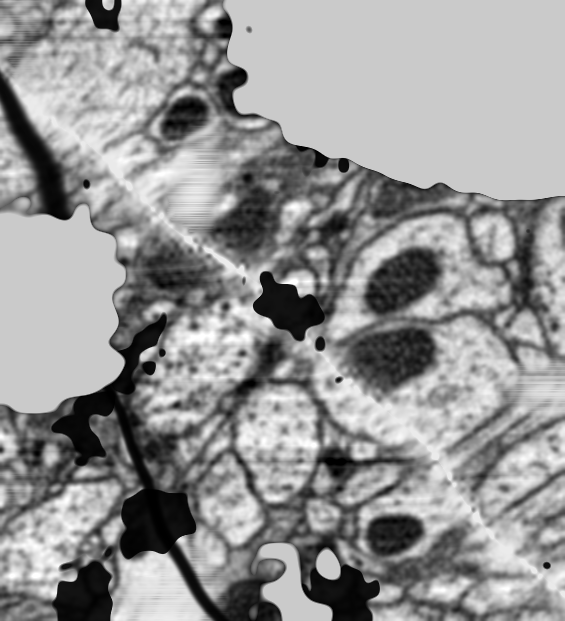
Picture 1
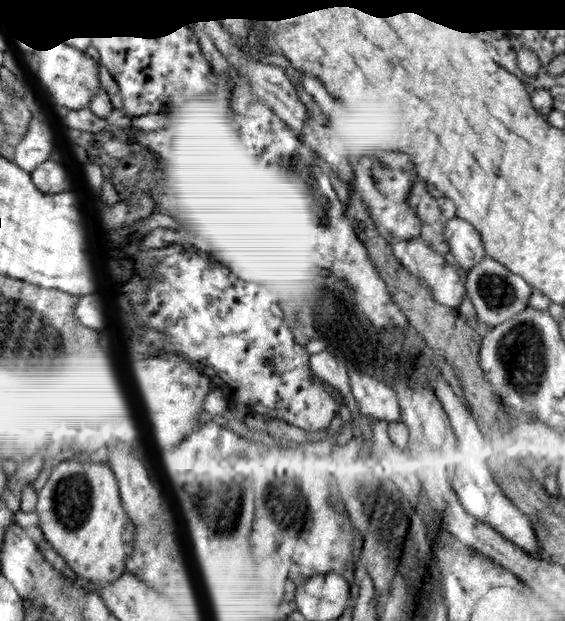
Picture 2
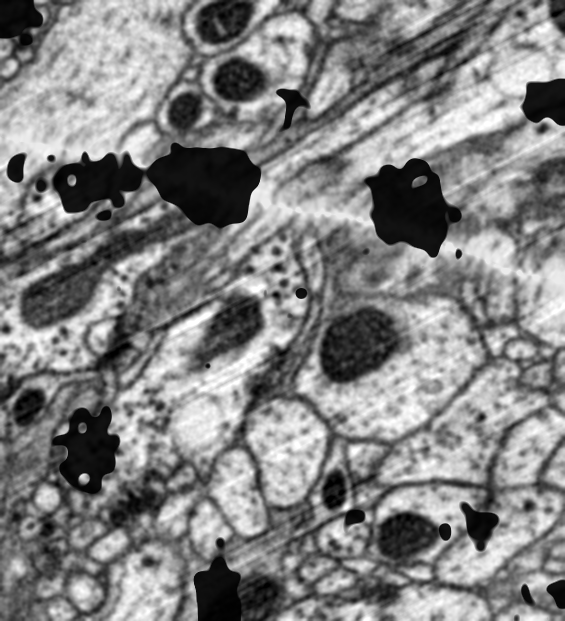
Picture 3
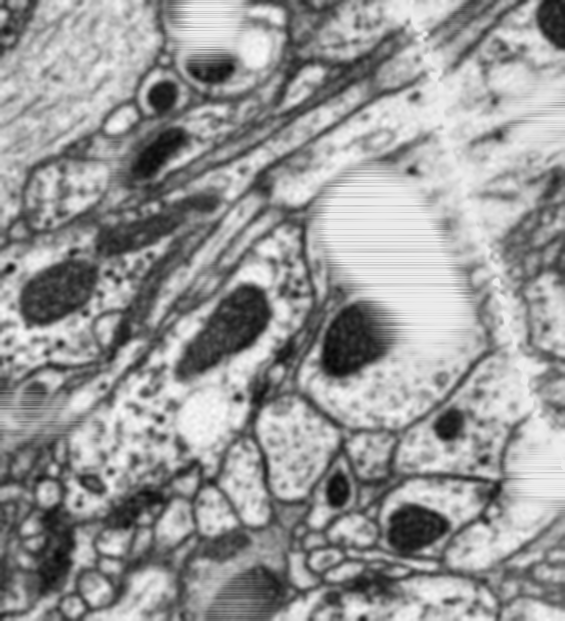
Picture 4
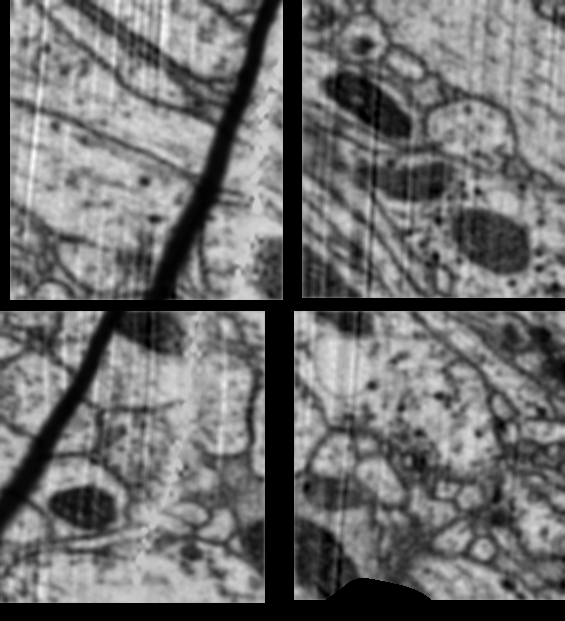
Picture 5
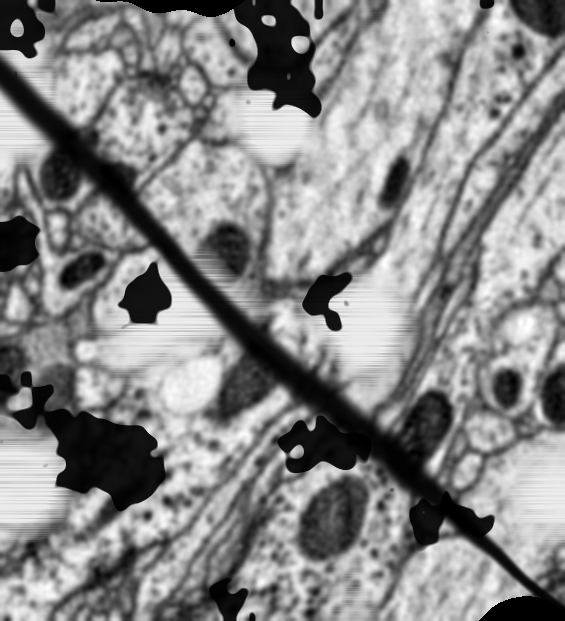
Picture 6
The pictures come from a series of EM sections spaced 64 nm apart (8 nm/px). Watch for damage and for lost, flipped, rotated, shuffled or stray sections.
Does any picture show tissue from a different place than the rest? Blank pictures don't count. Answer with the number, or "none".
none

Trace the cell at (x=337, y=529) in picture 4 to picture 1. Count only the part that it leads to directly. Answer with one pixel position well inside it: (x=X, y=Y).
(x=322, y=517)

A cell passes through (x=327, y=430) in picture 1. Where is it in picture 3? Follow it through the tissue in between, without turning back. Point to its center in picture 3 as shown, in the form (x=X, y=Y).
(x=332, y=495)

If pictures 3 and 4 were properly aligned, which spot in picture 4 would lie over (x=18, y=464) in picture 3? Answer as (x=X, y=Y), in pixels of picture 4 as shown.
(x=25, y=456)

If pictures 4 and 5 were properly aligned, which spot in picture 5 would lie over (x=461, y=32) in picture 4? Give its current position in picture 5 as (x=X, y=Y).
(x=84, y=19)

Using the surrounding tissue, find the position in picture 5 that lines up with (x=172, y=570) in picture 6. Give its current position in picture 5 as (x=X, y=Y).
(x=521, y=386)

